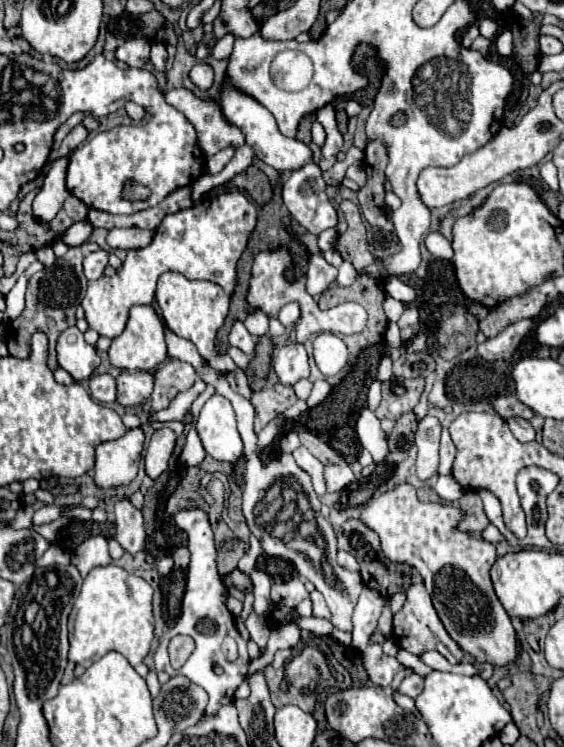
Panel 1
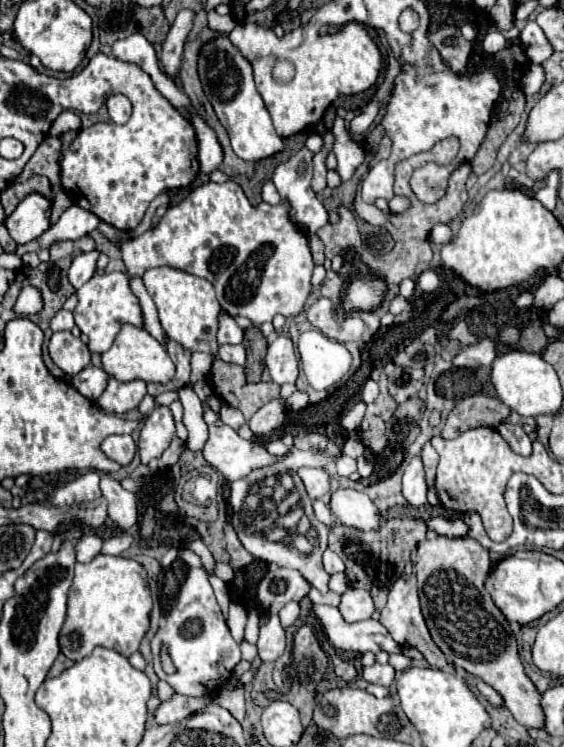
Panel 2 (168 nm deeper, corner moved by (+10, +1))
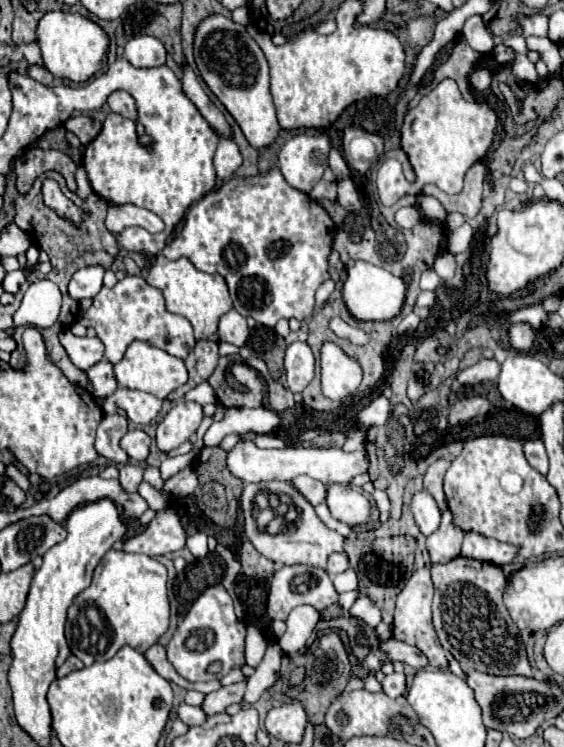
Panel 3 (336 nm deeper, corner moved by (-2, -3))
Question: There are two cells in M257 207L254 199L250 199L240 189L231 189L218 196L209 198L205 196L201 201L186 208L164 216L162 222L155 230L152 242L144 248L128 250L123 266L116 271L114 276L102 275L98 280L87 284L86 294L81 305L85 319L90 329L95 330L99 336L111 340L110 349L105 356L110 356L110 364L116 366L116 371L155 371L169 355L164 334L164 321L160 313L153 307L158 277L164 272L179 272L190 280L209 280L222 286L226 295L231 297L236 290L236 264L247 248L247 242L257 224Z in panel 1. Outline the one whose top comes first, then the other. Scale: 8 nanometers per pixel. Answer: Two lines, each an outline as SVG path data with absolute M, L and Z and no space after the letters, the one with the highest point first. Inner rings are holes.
M233 188L213 198L205 196L190 208L164 216L148 246L128 250L123 266L114 276L102 275L87 284L81 305L90 329L110 340L120 336L133 306L152 305L158 277L164 272L179 272L190 280L209 280L222 286L231 297L239 280L236 264L257 224L257 207L254 199Z
M136 305L130 310L124 332L111 340L110 349L105 356L110 356L110 364L116 371L155 371L169 355L164 334L164 321L153 305Z

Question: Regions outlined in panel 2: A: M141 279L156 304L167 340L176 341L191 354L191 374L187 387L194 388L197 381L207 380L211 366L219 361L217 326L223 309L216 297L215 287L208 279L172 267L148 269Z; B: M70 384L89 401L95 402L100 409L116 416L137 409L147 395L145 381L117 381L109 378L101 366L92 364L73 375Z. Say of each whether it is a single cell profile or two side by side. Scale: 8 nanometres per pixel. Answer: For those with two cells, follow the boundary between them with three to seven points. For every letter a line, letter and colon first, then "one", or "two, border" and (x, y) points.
A: two, border (190, 353), (195, 351), (204, 352), (213, 363)
B: two, border (109, 378), (103, 391), (95, 401)

